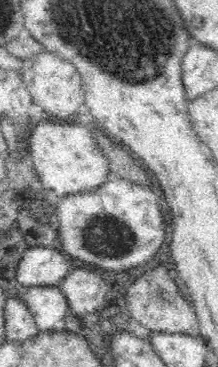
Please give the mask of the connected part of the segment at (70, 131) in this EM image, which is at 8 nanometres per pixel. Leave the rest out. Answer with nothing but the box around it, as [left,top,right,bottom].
[30,122,110,204]

